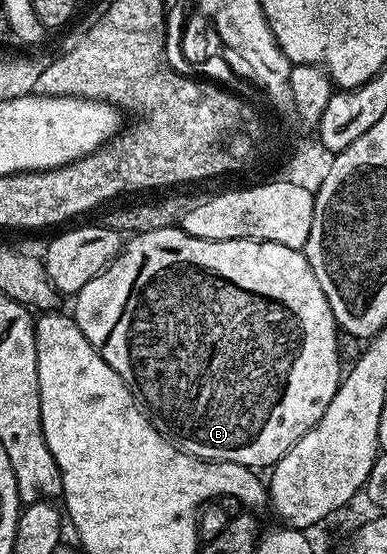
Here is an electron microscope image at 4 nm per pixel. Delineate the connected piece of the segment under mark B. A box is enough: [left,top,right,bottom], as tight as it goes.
[71,226,343,467]

